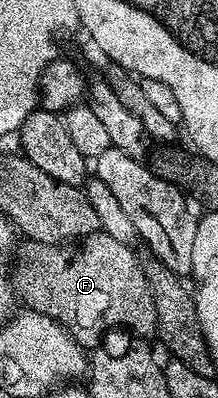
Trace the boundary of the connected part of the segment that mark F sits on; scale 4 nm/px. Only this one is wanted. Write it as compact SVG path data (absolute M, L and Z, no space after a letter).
M102 230L94 231L92 235L85 237L81 245L83 246L78 250L78 252L68 252L68 247L54 246L52 244L34 243L32 245L31 248L33 249L30 250L29 256L31 259L33 259L33 261L26 266L25 273L23 273L21 276L21 292L19 288L20 299L21 296L23 299L25 299L24 307L34 312L38 312L41 315L46 315L47 318L51 318L57 324L61 324L62 327L68 329L70 335L73 336L73 339L76 340L85 350L96 349L98 345L100 345L97 343L99 343L100 340L112 330L112 328L121 328L124 326L124 324L126 324L126 326L129 327L130 330L133 331L137 336L149 336L152 334L152 332L154 335L154 333L158 331L157 311L155 310L155 298L153 297L153 291L149 285L149 279L145 273L145 266L142 257L137 257L135 254L137 252L134 251L132 247L115 241Z

